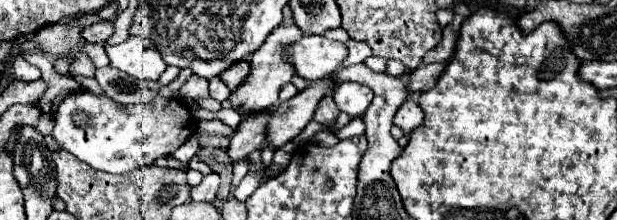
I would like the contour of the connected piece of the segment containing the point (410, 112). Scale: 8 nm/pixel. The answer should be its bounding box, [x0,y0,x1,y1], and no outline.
[393,98,425,132]

